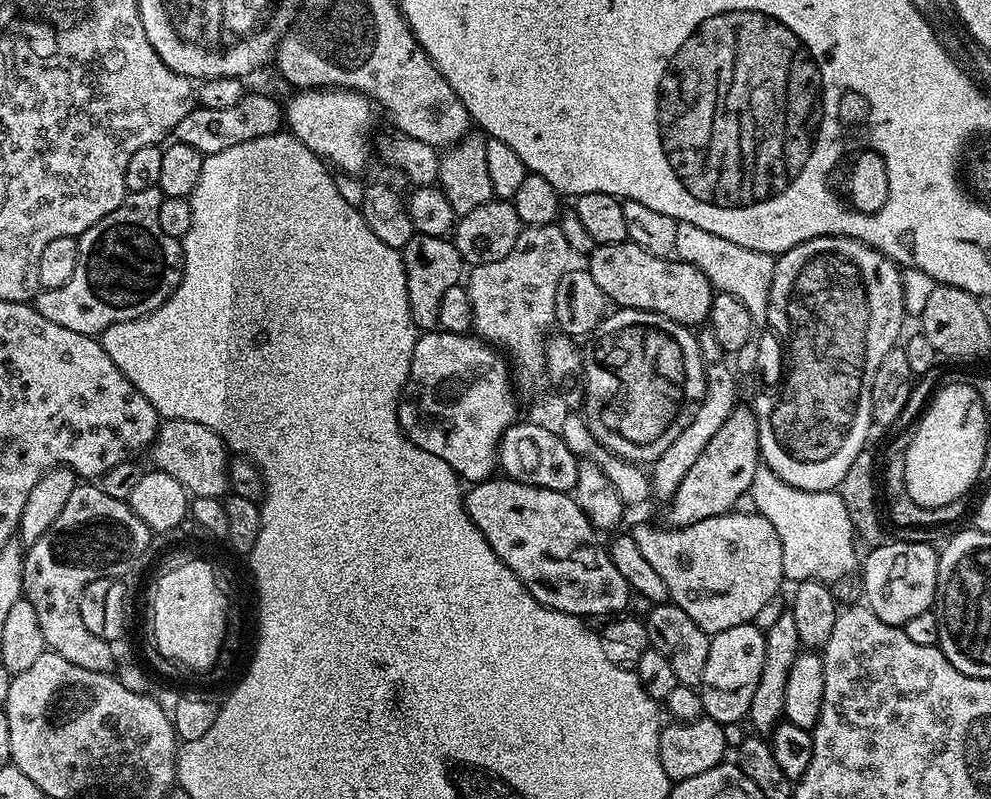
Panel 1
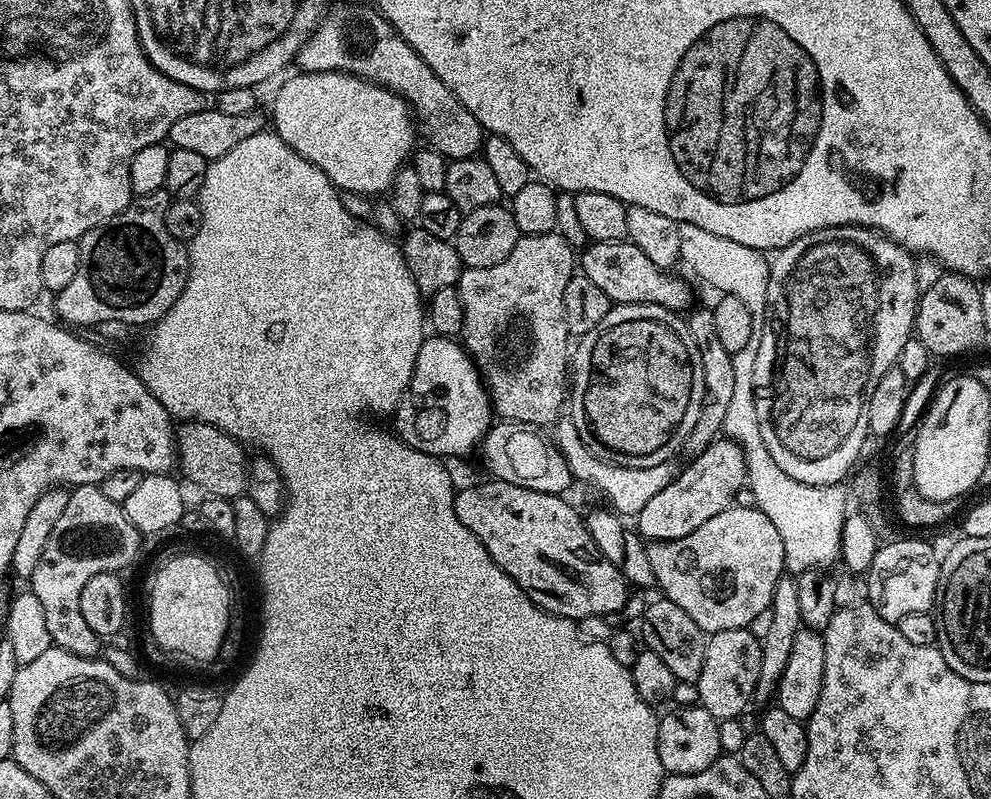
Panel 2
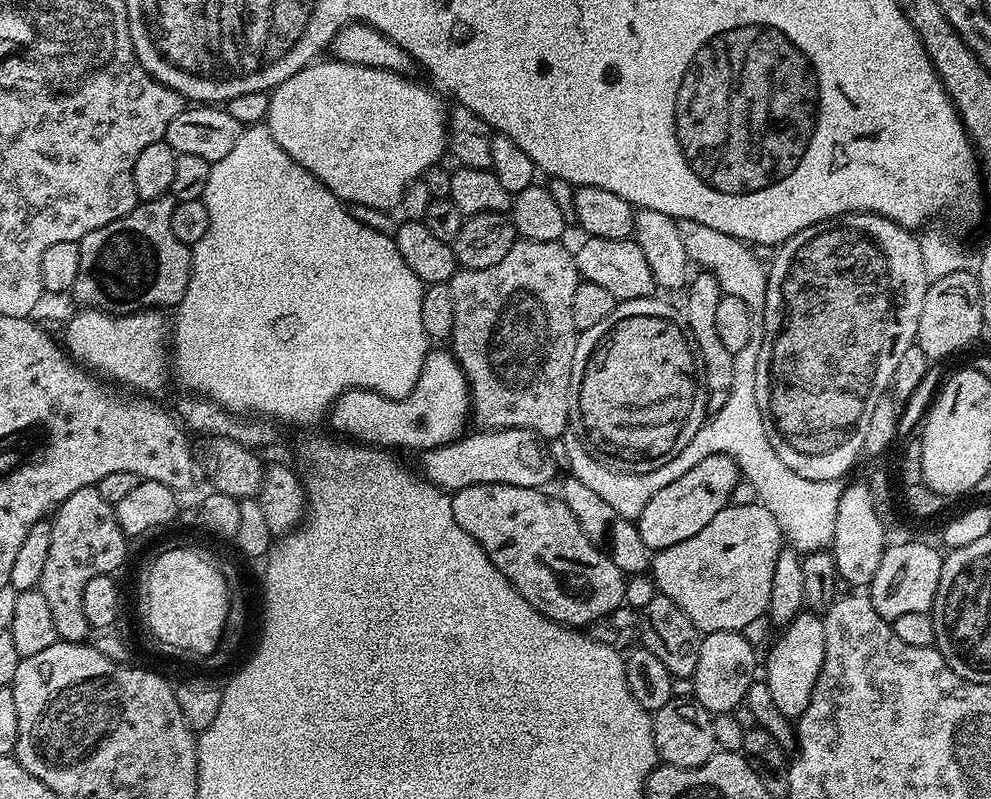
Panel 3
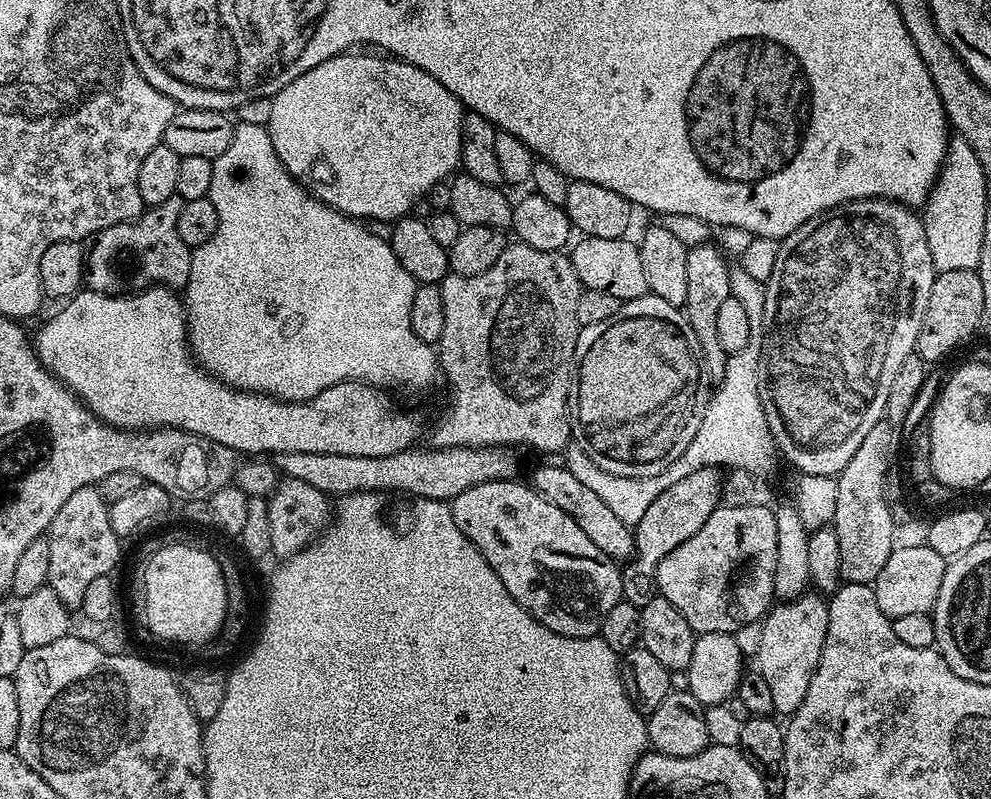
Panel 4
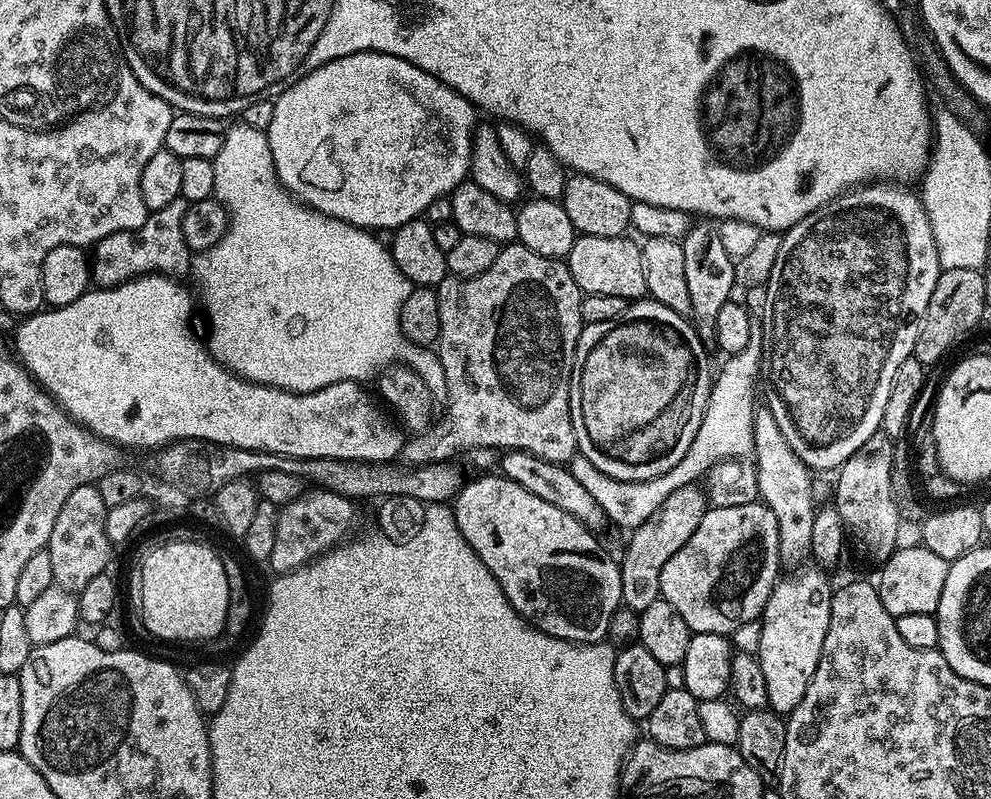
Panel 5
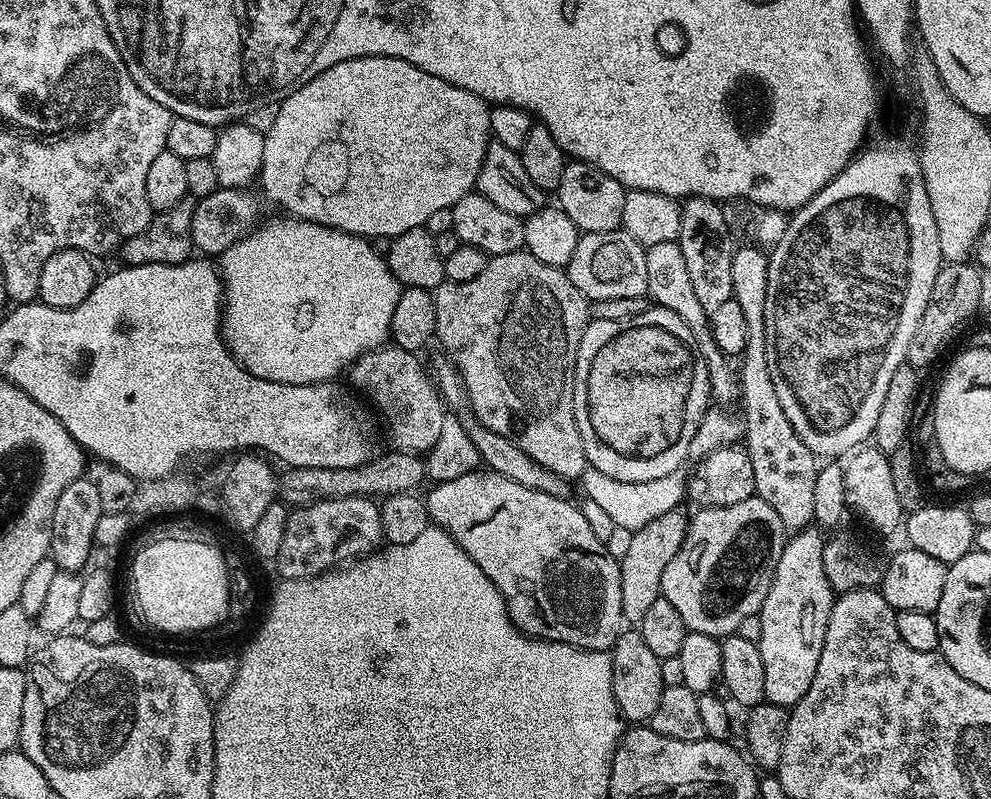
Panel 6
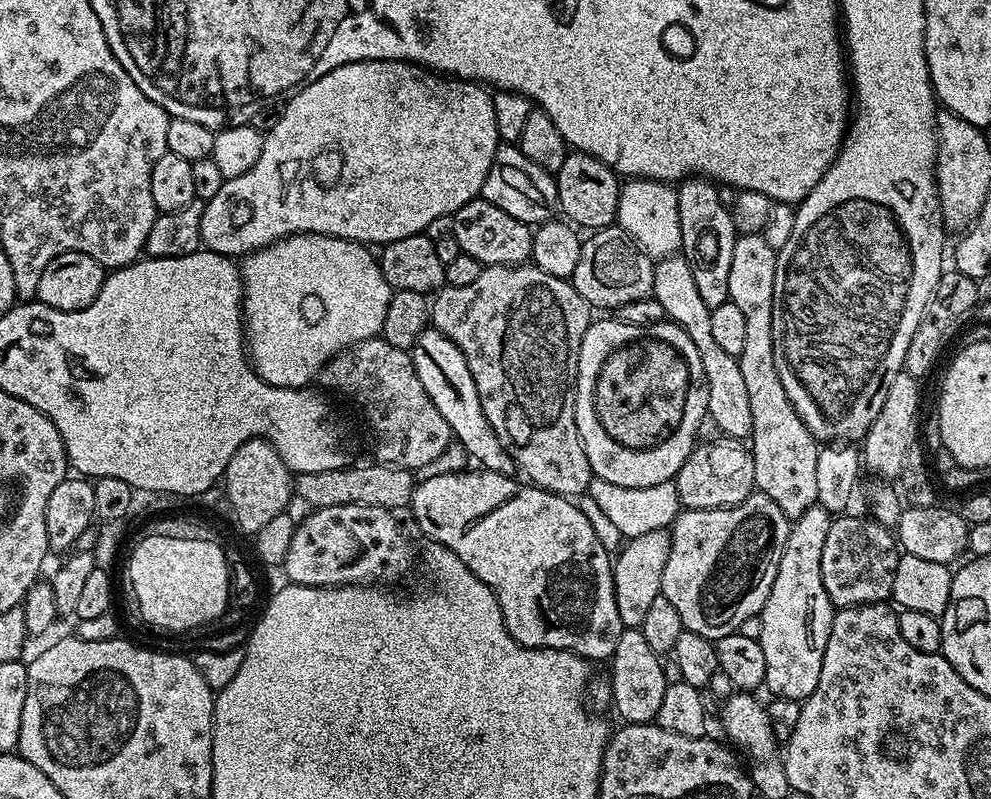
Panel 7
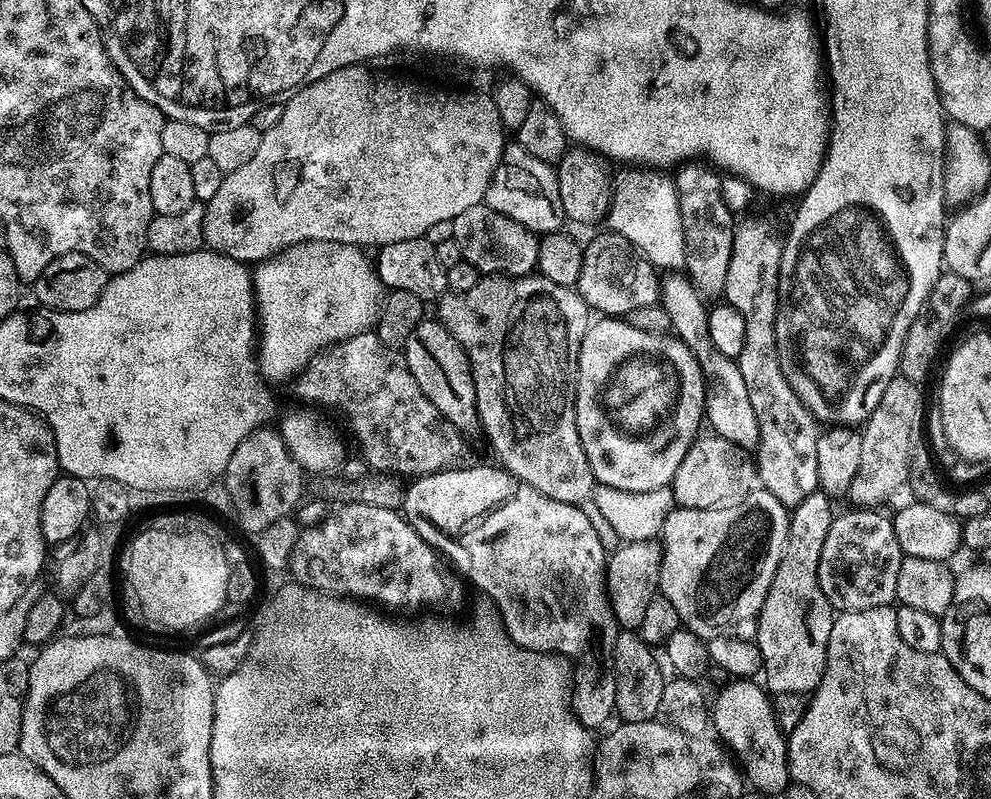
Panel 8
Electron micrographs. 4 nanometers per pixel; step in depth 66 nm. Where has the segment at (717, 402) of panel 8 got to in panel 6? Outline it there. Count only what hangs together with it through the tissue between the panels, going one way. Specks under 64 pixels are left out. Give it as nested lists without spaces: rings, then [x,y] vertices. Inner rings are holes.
[[[676,240],[670,242],[649,244],[646,248],[646,282],[648,283],[647,295],[659,307],[670,310],[686,322],[686,326],[694,333],[694,342],[700,357],[708,364],[708,386],[710,396],[717,405],[735,405],[740,399],[740,382],[738,372],[726,362],[726,357],[722,350],[718,350],[718,342],[714,342],[712,337],[712,325],[710,323],[710,313],[702,310],[698,303],[698,298],[694,294],[694,285],[690,282],[690,274],[686,267],[686,257],[683,256],[679,243]],[[653,296],[653,297],[652,297]],[[656,299],[656,300],[654,300]]]

